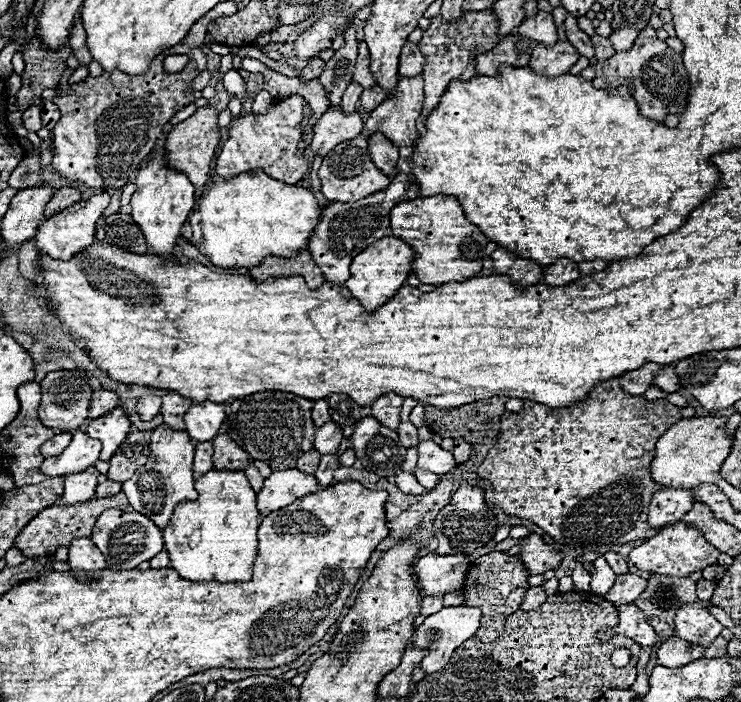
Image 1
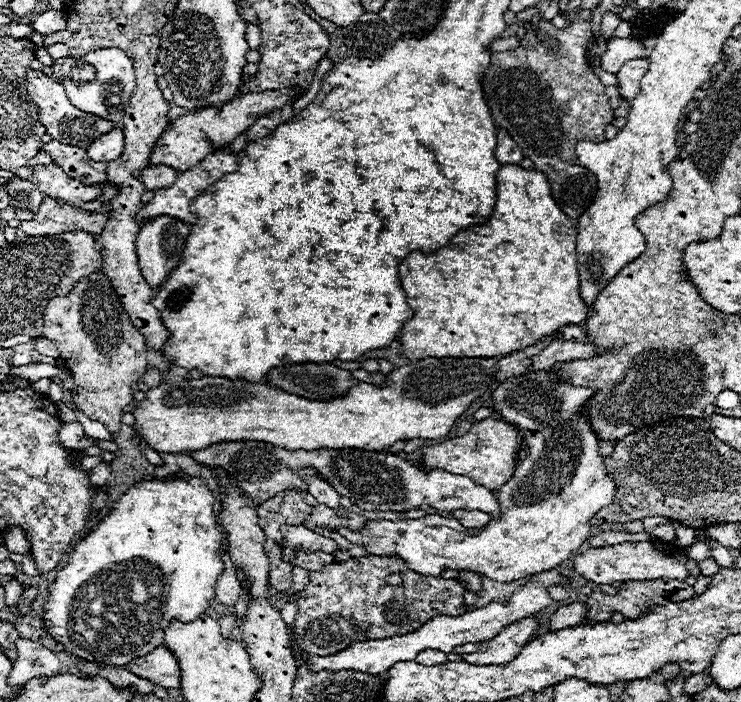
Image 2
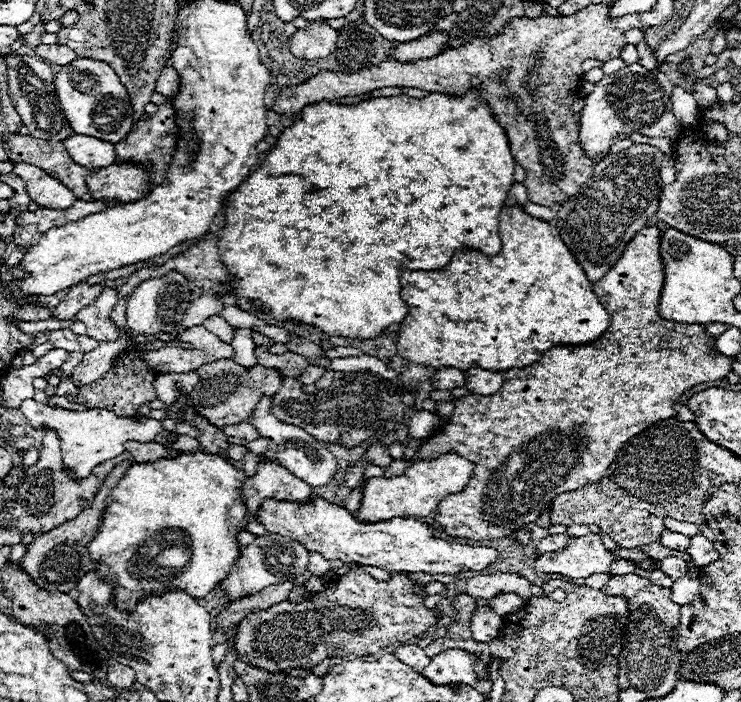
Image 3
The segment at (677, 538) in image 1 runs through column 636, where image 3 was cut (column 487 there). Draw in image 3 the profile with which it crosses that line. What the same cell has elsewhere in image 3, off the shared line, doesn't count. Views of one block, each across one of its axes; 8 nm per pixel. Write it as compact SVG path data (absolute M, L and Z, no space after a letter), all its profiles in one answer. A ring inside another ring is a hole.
M314 496L308 504L266 500L256 520L266 526L268 532L288 536L302 542L310 552L318 552L328 560L356 562L362 566L376 566L388 572L424 572L424 574L460 574L470 570L484 570L498 560L498 550L488 546L468 546L436 538L436 530L420 520L392 518L386 522L360 522L354 512L330 504L320 496Z

